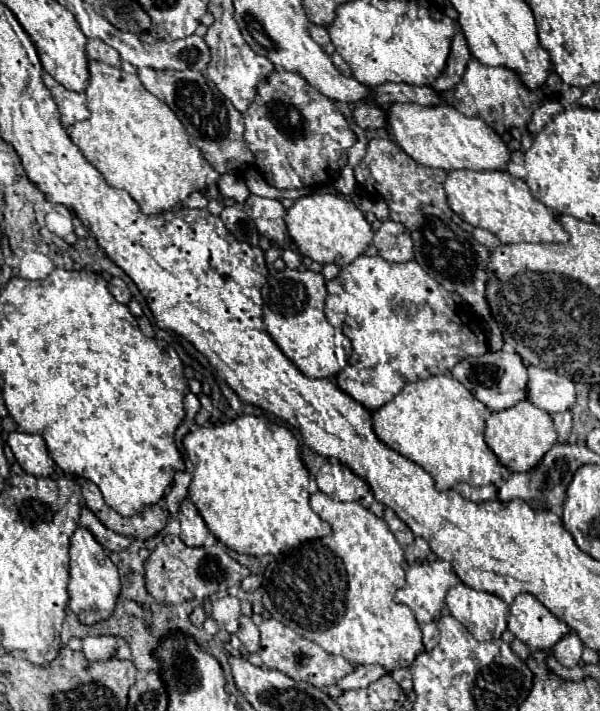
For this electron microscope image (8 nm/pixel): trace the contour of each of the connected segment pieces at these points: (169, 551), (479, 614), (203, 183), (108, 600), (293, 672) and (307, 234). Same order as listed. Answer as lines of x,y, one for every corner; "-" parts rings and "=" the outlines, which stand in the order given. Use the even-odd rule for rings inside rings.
168,534
156,544
156,550
146,560
144,584
148,594
158,604
178,606
184,600
204,600
218,590
228,590
230,586
240,584
240,580
248,574
248,568
240,566
234,558
228,556
224,544
214,544
210,548
190,548
178,536
=
458,582
446,594
446,604
450,608
450,614
462,626
466,626
466,630
478,642
496,642
506,630
510,606
490,592
474,590
=
90,62
88,70
90,82
84,94
88,100
90,118
72,124
66,130
86,160
102,172
104,180
112,188
126,190
138,202
144,214
158,214
158,210
170,210
170,206
184,202
192,192
206,192
208,186
220,180
220,174
204,160
200,148
190,142
190,136
176,114
164,102
152,96
136,74
126,74
124,70
104,62
=
78,528
70,538
70,582
68,582
68,608
84,624
94,624
110,616
120,592
118,568
104,554
96,538
86,530
=
274,618
264,620
258,628
260,628
258,656
262,658
264,668
268,668
268,670
278,670
296,682
306,682
306,684
312,684
316,688
332,686
332,684
336,684
336,680
340,680
342,676
346,676
348,672
354,670
354,666
346,658
326,654
320,646
298,636
292,628
284,626
282,622
278,622
=
310,194
298,198
286,212
286,226
302,256
318,264
332,262
340,268
362,256
374,236
364,214
348,198
338,198
334,194

